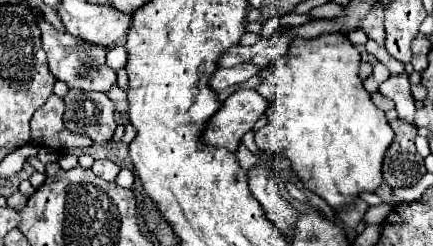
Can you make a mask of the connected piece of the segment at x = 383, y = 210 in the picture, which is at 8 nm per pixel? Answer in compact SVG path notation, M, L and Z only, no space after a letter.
M386 203L375 207L369 207L363 220L365 222L384 222L387 215L391 212L391 209L392 208Z

